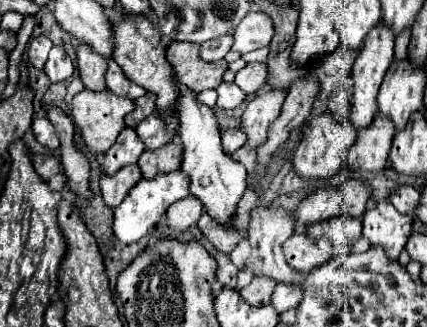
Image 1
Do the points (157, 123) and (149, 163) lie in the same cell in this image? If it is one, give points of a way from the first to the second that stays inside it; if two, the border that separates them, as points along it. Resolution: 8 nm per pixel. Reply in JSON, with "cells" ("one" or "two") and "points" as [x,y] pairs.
{"cells":"two","points":[[145,150],[157,150],[160,149],[162,146],[169,144],[170,142],[178,140]]}

